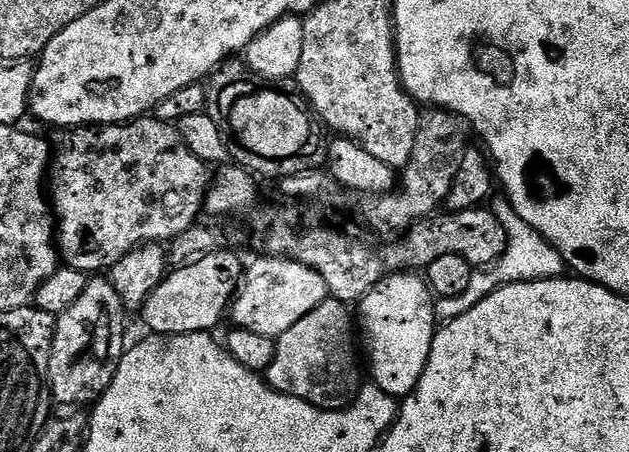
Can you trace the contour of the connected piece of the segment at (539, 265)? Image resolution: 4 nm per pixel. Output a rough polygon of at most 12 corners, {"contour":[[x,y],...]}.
{"contour":[[510,200],[493,211],[505,254],[476,270],[465,294],[434,301],[446,322],[504,284],[564,275],[559,251],[520,218]]}

